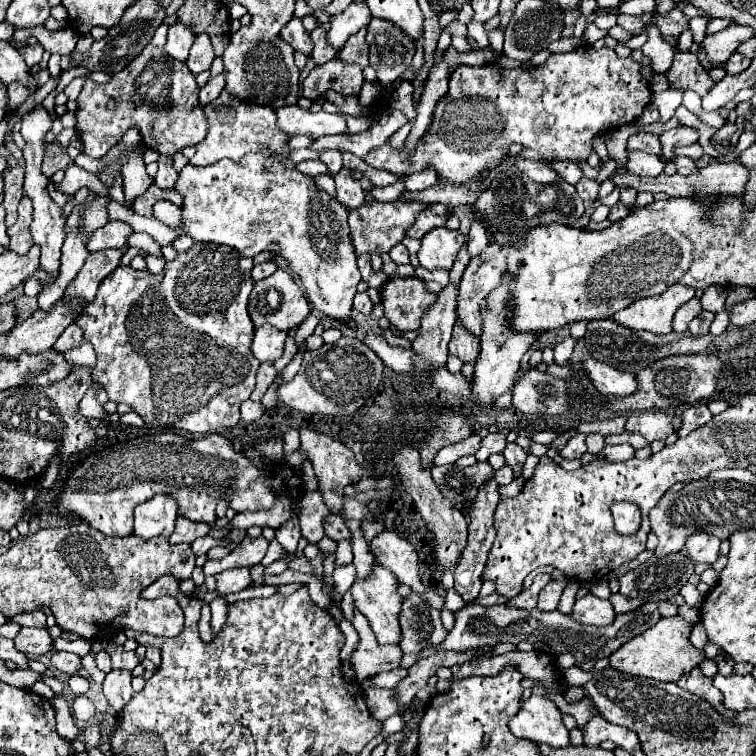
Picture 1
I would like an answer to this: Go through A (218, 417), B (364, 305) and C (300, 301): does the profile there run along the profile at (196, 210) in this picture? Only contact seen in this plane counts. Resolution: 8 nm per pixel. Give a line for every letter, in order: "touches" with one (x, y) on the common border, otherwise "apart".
A: touches (225, 246)
B: touches (352, 301)
C: touches (306, 298)

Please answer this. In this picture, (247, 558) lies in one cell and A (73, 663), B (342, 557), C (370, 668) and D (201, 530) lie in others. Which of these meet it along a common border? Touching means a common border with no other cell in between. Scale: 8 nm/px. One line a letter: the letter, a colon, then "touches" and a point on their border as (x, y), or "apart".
A: apart
B: apart
C: apart
D: apart

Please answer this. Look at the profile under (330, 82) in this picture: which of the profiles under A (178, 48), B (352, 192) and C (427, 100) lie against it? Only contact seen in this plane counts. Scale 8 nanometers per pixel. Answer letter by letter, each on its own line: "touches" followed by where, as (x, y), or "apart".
A: apart
B: apart
C: apart

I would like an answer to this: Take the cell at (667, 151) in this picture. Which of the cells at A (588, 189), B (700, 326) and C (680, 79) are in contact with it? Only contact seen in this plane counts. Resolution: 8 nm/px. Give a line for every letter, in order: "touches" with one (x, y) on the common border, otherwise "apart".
A: apart
B: apart
C: apart

